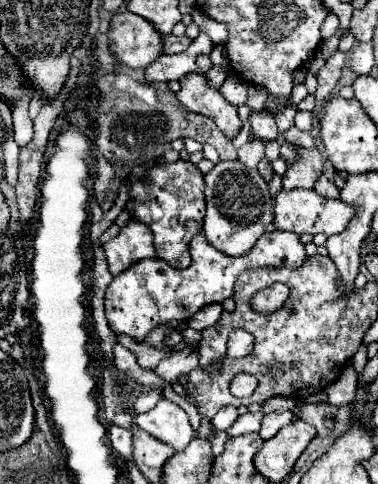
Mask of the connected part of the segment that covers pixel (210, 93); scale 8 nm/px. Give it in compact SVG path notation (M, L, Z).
M191 74L183 78L177 98L189 112L197 112L211 118L229 140L233 140L239 134L243 122L239 120L237 108L227 104L221 92L205 82L203 74Z

